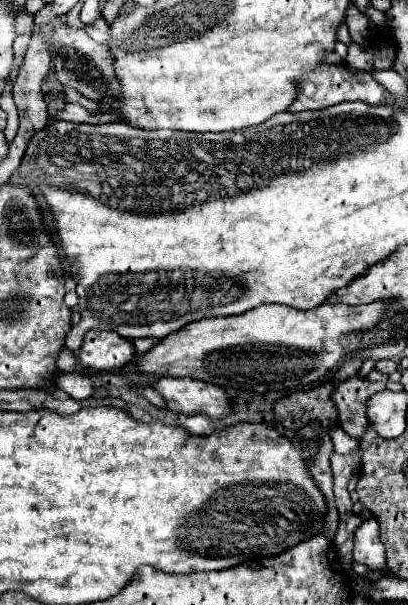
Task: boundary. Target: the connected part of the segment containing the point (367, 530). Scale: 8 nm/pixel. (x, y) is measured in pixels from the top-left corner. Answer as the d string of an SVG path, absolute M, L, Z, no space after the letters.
M374 517L364 519L354 531L354 553L358 563L368 565L372 571L386 567L386 555L380 541L380 527Z

